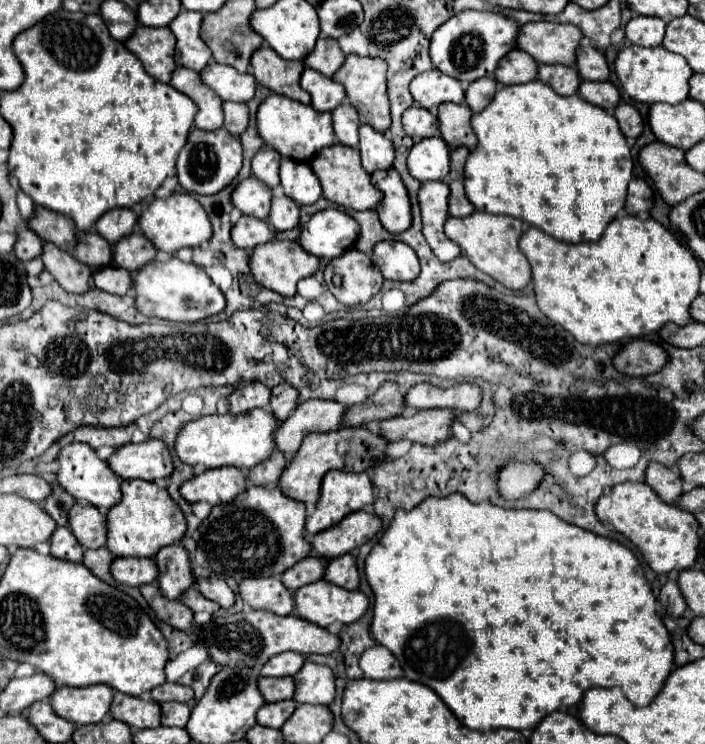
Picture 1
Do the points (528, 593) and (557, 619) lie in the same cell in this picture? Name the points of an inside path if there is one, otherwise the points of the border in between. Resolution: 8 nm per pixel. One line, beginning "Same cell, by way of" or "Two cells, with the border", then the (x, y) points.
Same cell, by way of (548, 598)

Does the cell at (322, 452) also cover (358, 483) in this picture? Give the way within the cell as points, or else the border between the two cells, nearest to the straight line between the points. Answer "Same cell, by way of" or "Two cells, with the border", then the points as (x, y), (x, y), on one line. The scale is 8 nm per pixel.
Two cells, with the border (312, 507), (318, 503), (324, 474), (333, 469), (355, 473), (366, 471)

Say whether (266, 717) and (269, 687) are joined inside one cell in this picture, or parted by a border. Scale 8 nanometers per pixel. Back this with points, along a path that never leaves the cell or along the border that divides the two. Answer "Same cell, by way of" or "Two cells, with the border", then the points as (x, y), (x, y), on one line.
Two cells, with the border (265, 703), (271, 704), (274, 702), (281, 702), (282, 700), (293, 699)

